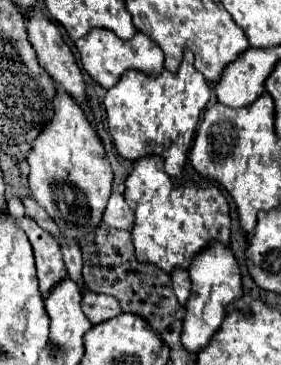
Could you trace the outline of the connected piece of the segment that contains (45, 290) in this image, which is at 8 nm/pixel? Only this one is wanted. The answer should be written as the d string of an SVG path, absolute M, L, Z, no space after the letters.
M30 217L16 219L16 225L30 239L30 245L34 249L34 259L36 259L36 271L40 279L40 293L42 293L42 299L46 299L52 287L68 277L68 271L62 261L60 245L52 239L50 233L40 229L38 223Z

